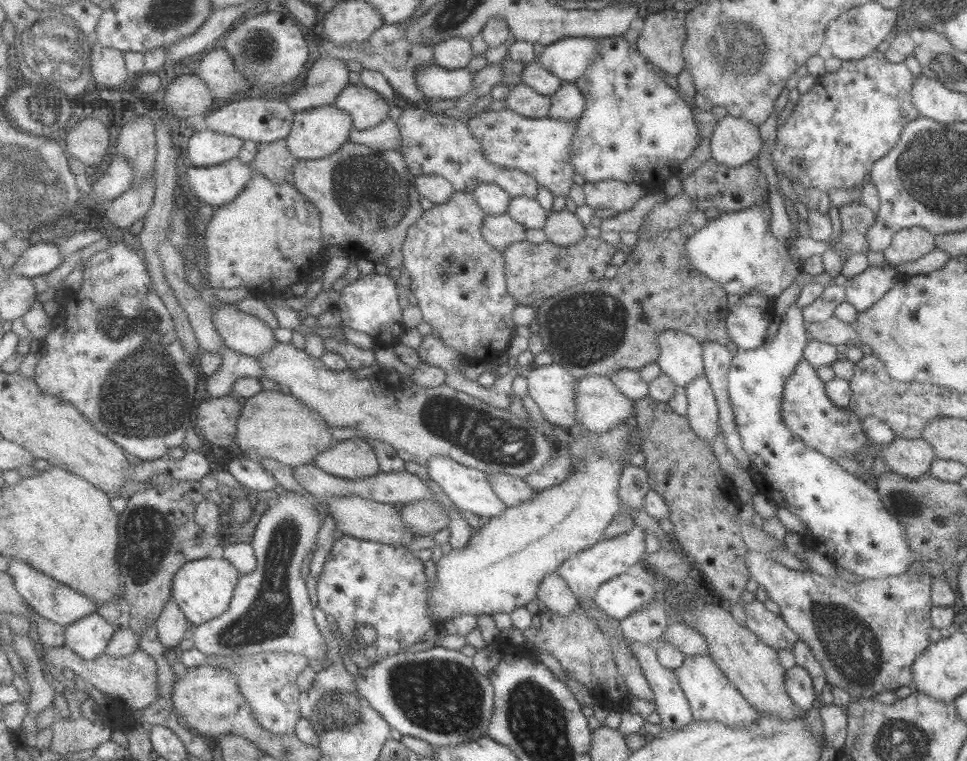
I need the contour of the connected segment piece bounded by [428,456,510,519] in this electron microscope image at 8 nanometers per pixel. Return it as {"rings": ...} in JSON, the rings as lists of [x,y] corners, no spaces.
{"rings":[[[436,456],[430,461],[428,466],[431,479],[442,486],[444,492],[450,496],[451,500],[464,511],[470,511],[477,515],[488,516],[490,519],[502,516],[508,509],[509,504],[496,492],[492,484],[491,476],[484,470],[476,467],[466,466],[449,456]]]}

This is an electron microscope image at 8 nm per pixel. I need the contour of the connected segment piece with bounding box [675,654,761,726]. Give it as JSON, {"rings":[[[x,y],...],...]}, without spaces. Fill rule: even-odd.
{"rings":[[[686,655],[675,674],[690,703],[694,720],[720,722],[726,726],[752,726],[761,717],[708,655]]]}

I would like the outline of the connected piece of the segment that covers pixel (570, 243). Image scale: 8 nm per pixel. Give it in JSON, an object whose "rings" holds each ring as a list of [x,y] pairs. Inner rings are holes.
{"rings":[[[568,209],[553,212],[544,229],[550,236],[550,242],[564,247],[574,247],[588,236],[588,225]]]}

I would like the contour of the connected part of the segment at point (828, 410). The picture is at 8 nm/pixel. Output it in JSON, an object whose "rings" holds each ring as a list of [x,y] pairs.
{"rings":[[[805,358],[793,370],[782,393],[782,420],[798,438],[810,448],[834,459],[859,458],[869,438],[861,425],[860,416],[848,407],[836,406],[826,395],[825,382],[816,374],[815,367]]]}

